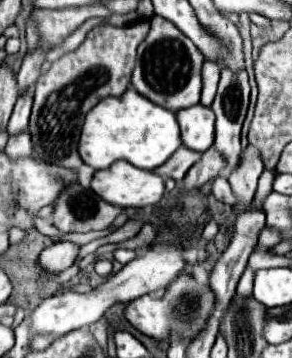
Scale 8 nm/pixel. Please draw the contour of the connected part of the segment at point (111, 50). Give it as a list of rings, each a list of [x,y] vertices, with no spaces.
[[[137,21],[127,27],[99,25],[87,33],[85,41],[75,51],[65,53],[51,65],[47,73],[39,77],[29,121],[35,159],[65,169],[79,169],[83,165],[79,155],[79,135],[85,115],[103,97],[123,95],[135,65],[135,51],[145,39],[147,31],[149,21]]]

